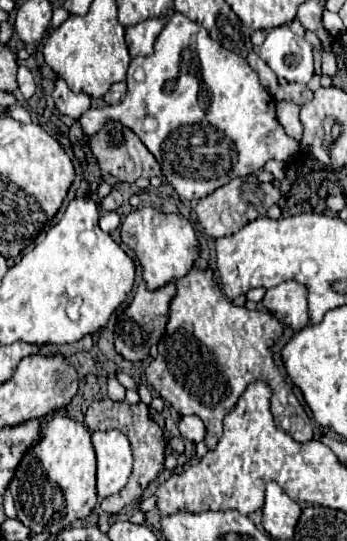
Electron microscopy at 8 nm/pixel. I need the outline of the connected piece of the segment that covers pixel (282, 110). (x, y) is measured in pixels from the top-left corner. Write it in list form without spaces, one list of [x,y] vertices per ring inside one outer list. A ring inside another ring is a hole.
[[[279,101],[277,103],[277,121],[283,125],[287,135],[291,135],[297,141],[301,139],[303,125],[299,121],[299,105],[295,105],[291,101]]]

